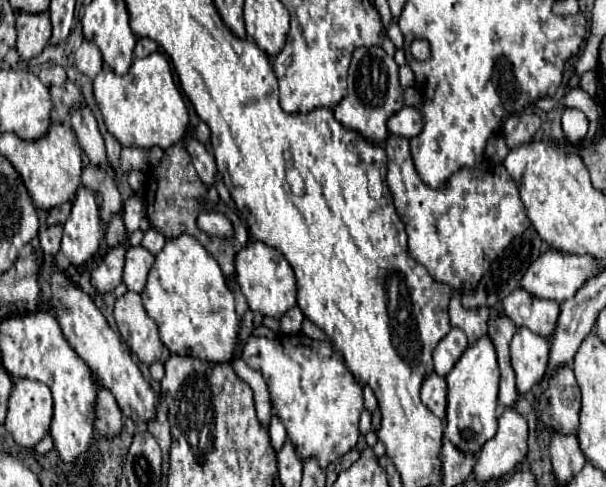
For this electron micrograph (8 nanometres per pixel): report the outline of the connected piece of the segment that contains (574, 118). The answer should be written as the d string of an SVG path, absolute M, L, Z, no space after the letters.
M565 109L563 113L563 133L571 143L581 141L587 135L589 119L579 109Z

